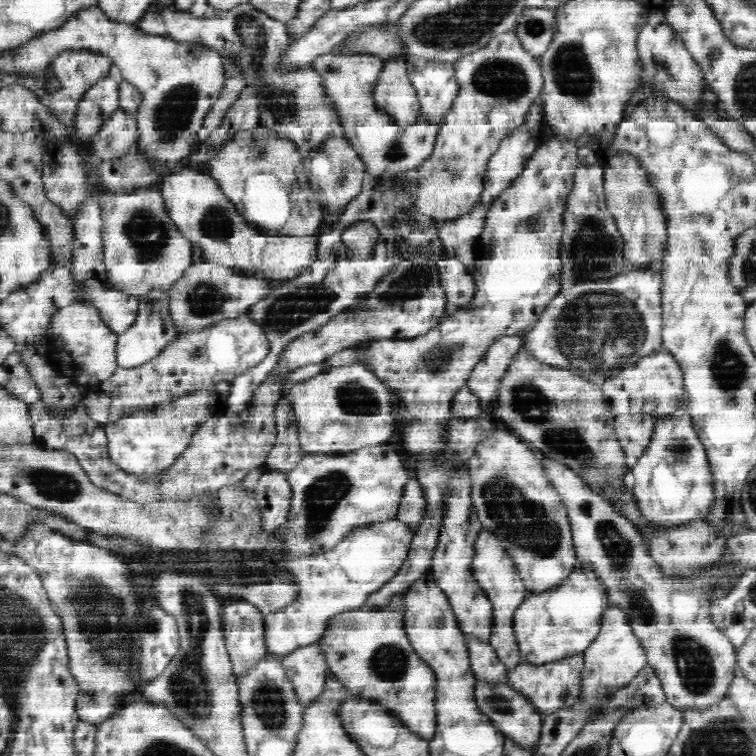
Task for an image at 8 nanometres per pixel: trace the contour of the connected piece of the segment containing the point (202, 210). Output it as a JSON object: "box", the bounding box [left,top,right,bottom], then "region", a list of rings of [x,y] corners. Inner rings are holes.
{"box":[158,166,317,280],"region":[[[183,166],[166,174],[158,186],[171,219],[205,260],[244,272],[244,276],[288,280],[295,279],[317,258],[315,236],[274,234],[248,222],[218,181],[204,169]]]}

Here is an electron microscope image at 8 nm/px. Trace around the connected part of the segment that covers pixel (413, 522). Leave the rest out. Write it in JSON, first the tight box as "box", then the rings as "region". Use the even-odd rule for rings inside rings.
{"box":[396,478,428,536],"region":[[[417,478],[410,479],[404,487],[396,519],[408,525],[414,536],[420,532],[420,525],[425,521],[428,503],[423,484]]]}

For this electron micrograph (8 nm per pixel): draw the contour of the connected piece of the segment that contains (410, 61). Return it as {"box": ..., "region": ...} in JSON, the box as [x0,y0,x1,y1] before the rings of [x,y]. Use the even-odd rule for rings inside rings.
{"box":[405,55,461,122],"region":[[[407,55],[405,61],[421,102],[422,119],[441,122],[461,89],[455,61],[424,59],[416,55]]]}

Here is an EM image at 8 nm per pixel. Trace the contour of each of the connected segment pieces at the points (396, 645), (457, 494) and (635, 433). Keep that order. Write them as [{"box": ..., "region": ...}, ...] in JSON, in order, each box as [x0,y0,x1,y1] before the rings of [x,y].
[{"box":[321,606,438,741],"region":[[[362,606],[332,618],[321,643],[329,670],[335,672],[350,694],[364,694],[380,700],[380,704],[392,708],[408,728],[431,741],[438,730],[436,675],[434,669],[420,658],[407,636],[402,608]]]},{"box":[431,471,495,641],"region":[[[458,471],[451,486],[453,486],[453,493],[447,504],[444,528],[433,554],[431,571],[435,574],[436,584],[448,595],[456,618],[459,620],[459,628],[463,629],[467,638],[488,641],[495,627],[493,604],[484,595],[484,591],[480,591],[480,587],[476,586],[474,579],[468,575],[468,564],[472,560],[472,544],[483,526],[473,512],[467,471]]]},{"box":[614,413,658,466],"region":[[[640,413],[628,416],[622,414],[614,418],[614,430],[628,466],[634,465],[634,461],[648,450],[658,421],[651,414]]]}]

